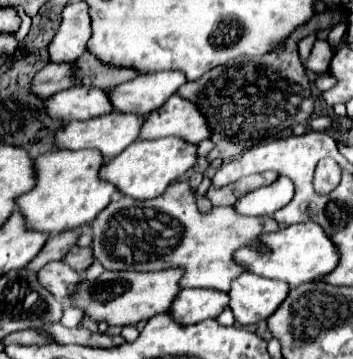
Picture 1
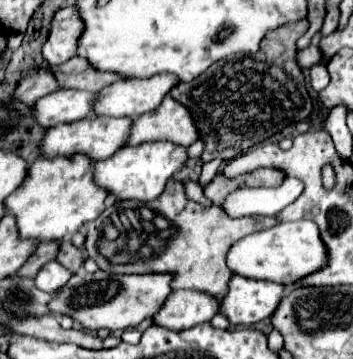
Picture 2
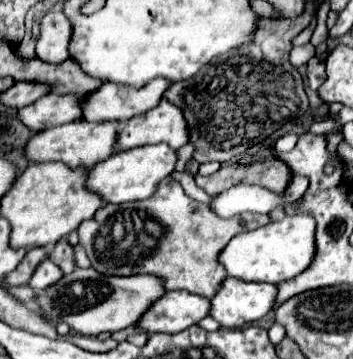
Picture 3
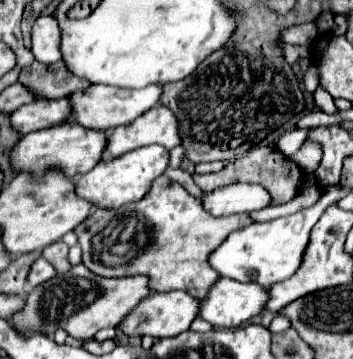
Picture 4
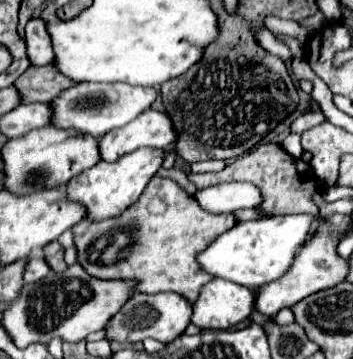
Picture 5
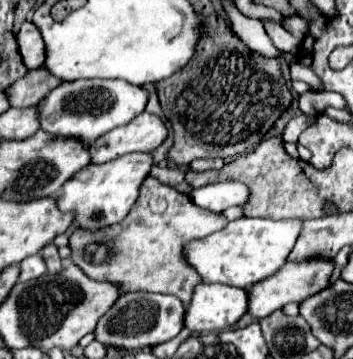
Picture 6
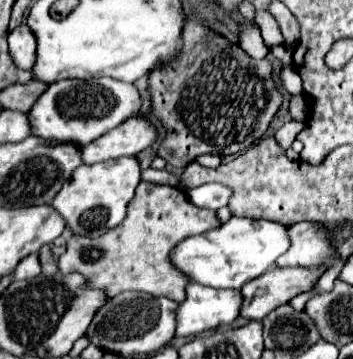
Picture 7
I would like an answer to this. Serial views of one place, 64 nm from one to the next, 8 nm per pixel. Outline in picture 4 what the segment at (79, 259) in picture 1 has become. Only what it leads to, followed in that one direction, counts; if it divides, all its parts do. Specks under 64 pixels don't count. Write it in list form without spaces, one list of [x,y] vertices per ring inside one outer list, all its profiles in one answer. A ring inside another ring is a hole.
[[[58,240],[56,244],[50,244],[42,250],[42,256],[56,268],[56,272],[68,272],[70,270],[70,264],[68,264],[68,246]]]

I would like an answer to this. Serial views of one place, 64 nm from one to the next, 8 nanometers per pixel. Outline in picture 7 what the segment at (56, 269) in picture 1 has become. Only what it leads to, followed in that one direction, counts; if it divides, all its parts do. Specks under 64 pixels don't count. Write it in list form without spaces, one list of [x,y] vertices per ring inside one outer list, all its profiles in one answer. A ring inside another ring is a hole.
[[[30,254],[24,260],[20,260],[20,264],[14,270],[16,280],[30,280],[36,278],[40,274],[40,262],[38,262],[38,254]]]

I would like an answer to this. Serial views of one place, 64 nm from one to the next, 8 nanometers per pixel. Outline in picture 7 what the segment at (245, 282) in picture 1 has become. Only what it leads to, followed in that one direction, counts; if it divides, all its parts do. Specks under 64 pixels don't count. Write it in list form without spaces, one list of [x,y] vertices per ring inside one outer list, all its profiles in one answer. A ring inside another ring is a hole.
[[[190,282],[186,298],[176,310],[174,336],[198,336],[220,324],[232,324],[240,312],[240,300],[242,296],[238,290],[216,290]]]

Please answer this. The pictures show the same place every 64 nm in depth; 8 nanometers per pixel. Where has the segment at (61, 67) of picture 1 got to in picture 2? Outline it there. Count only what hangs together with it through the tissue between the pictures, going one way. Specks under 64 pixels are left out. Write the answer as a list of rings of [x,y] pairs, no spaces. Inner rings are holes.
[[[38,70],[20,80],[14,92],[14,100],[20,100],[22,104],[34,104],[38,98],[56,90],[58,90],[58,82],[54,80],[54,76],[48,70]]]

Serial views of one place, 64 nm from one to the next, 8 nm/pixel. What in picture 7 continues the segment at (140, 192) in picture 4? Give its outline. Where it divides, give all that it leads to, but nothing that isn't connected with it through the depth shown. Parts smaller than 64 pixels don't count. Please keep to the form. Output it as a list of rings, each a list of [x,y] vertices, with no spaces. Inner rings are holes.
[[[124,156],[92,166],[78,166],[76,172],[72,172],[72,178],[52,200],[52,208],[64,218],[74,236],[92,236],[92,232],[100,232],[102,236],[124,220],[126,206],[132,200],[138,182],[140,166],[134,156]]]

